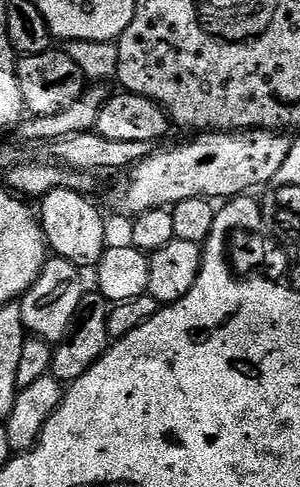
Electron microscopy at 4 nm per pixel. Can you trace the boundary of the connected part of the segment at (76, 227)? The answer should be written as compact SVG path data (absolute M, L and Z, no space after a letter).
M67 187L49 191L40 199L42 203L40 222L49 250L57 258L72 261L79 269L87 269L86 267L94 269L106 252L108 240L106 223L102 220L101 213L85 199L86 197L83 192L73 191Z

